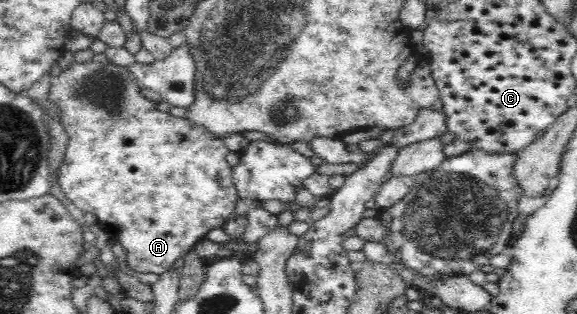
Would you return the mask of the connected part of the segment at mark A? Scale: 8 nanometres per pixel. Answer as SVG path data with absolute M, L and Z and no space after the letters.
M93 60L84 64L74 62L66 71L62 71L60 75L52 77L49 84L48 100L58 106L60 111L59 121L69 136L64 163L62 163L58 173L60 187L66 198L72 201L72 205L76 206L83 213L94 215L100 227L109 234L110 239L124 247L126 265L134 273L161 274L172 266L178 258L184 257L187 251L204 238L207 231L210 231L212 227L224 225L233 218L234 209L237 207L236 204L240 198L237 196L234 184L231 182L231 165L225 159L230 152L229 149L220 140L212 139L212 136L206 134L204 130L192 128L186 122L186 119L160 111L157 107L158 100L136 86L134 80L124 72L121 65L114 63L102 64Z

